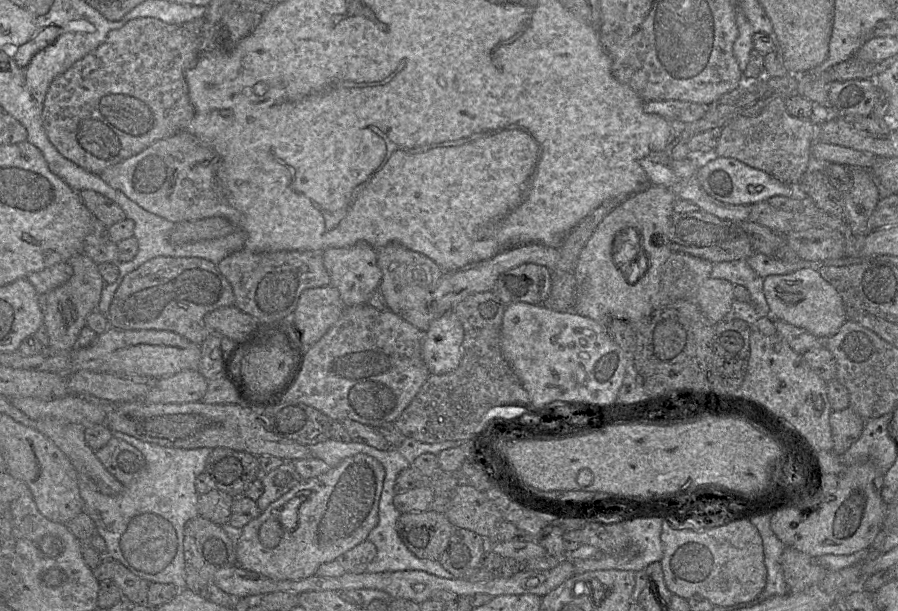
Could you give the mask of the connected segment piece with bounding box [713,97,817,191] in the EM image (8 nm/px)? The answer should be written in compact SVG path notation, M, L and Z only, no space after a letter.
M774 97L757 115L739 116L721 128L713 155L733 158L762 170L796 191L806 171L815 139L817 126L810 117L801 119L791 116L786 110L785 99Z

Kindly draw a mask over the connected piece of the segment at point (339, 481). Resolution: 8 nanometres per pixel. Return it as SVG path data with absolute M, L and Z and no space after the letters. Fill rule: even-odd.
M357 454L345 458L338 466L318 477L302 480L242 528L235 544L237 565L274 580L295 581L315 575L321 564L335 561L367 540L378 523L384 479L385 468L378 460L366 454Z

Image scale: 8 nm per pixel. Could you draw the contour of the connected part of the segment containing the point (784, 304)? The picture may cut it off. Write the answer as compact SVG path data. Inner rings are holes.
M804 268L789 274L770 275L764 278L763 293L769 306L769 317L803 328L821 339L837 333L847 320L840 295L815 269Z

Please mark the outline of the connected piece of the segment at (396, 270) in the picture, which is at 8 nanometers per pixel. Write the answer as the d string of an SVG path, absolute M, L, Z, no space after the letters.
M395 242L376 249L376 253L377 265L382 272L378 289L389 310L425 333L431 322L441 316L432 312L430 305L434 291L444 277L443 270L427 256Z

